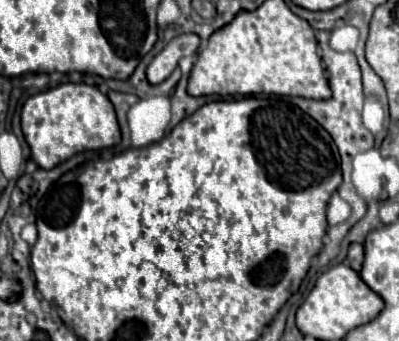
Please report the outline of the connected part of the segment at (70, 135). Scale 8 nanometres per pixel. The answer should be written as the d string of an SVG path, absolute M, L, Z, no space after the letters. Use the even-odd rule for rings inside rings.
M67 83L67 85L59 85L55 89L31 95L21 109L21 129L23 129L27 145L31 147L31 157L41 169L53 169L77 153L115 147L121 141L119 123L117 123L111 101L97 87L91 87L85 83Z

